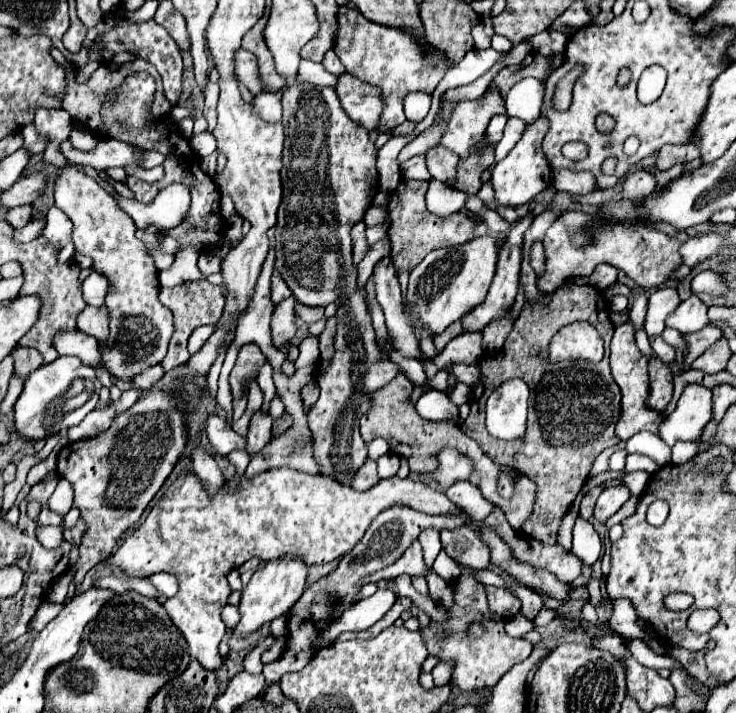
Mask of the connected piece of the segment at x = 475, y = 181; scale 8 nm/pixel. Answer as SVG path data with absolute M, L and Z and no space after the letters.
M482 149L480 155L470 155L466 159L460 157L460 161L456 165L456 179L450 185L456 187L458 191L468 193L468 195L478 193L478 189L482 187L480 175L486 167L490 167L492 161L494 161L494 151L492 149Z

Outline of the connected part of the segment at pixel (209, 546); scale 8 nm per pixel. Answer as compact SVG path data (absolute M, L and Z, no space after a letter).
M282 467L282 469L270 469L264 473L258 473L254 477L242 475L238 489L228 489L228 485L222 485L218 489L218 493L210 497L204 483L198 479L196 473L182 473L164 491L162 499L148 513L146 521L126 535L120 549L108 561L118 565L126 575L136 577L136 579L144 579L144 577L150 577L150 575L162 573L162 571L178 577L178 585L180 585L178 593L164 603L164 609L172 617L174 625L186 637L192 659L202 663L206 669L214 671L222 665L222 657L218 653L218 643L226 633L226 625L220 619L220 611L226 605L226 599L230 595L230 585L228 585L226 575L232 569L238 569L242 563L246 563L252 557L258 557L264 561L274 561L274 559L292 555L292 557L302 559L306 565L320 565L320 563L336 561L342 555L350 553L354 549L354 545L360 541L362 533L372 523L372 519L394 503L410 505L428 515L450 517L450 513L464 513L442 491L432 489L426 483L422 483L418 479L410 479L410 477L406 477L406 479L388 477L388 479L380 479L368 491L354 491L346 485L342 487L342 483L338 483L332 477L308 475L308 473L300 473L300 471Z

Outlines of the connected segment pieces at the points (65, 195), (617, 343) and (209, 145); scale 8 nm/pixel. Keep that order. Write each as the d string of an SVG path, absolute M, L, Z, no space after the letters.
M62 167L56 175L54 181L54 199L56 199L56 207L62 209L68 219L74 223L74 231L72 231L72 239L76 245L76 251L82 255L88 255L94 263L94 271L104 275L108 279L108 291L106 291L106 303L104 307L108 309L108 339L106 345L102 349L102 365L106 367L106 371L114 377L114 379L122 379L122 381L132 381L134 375L146 371L152 365L158 365L166 351L168 351L168 343L170 337L174 333L174 317L172 311L168 307L164 307L158 301L160 291L158 281L158 269L152 261L152 257L146 253L144 243L140 239L136 239L136 225L134 221L128 217L128 213L124 213L116 199L92 177L88 177L86 173L82 173L76 167Z
M626 321L624 325L616 327L616 333L610 343L610 367L612 367L612 377L618 383L622 391L622 417L616 425L616 435L626 441L638 433L638 431L650 431L658 433L658 425L664 419L660 413L652 413L646 407L646 397L648 397L648 359L642 355L642 351L636 347L634 341L634 325L632 321Z
M198 133L198 135L192 135L190 137L190 145L192 145L192 149L196 151L196 153L204 153L206 151L206 155L210 155L214 149L216 149L216 139L214 139L214 135L212 133Z

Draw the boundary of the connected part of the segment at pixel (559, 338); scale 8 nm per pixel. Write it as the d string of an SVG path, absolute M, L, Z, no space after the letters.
M572 323L562 327L550 341L550 361L590 361L598 363L604 357L604 341L588 323Z

